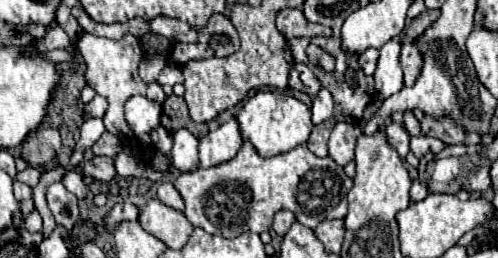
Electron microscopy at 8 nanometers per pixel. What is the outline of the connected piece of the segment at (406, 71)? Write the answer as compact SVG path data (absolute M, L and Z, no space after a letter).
M407 43L407 45L401 47L399 61L401 61L403 75L405 75L403 83L405 83L405 87L411 87L415 83L417 75L421 73L421 53L415 47L415 43Z

